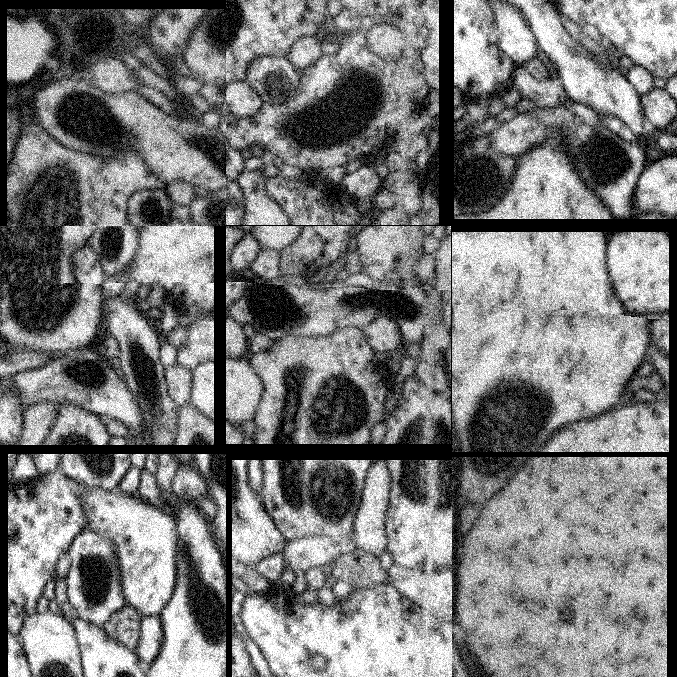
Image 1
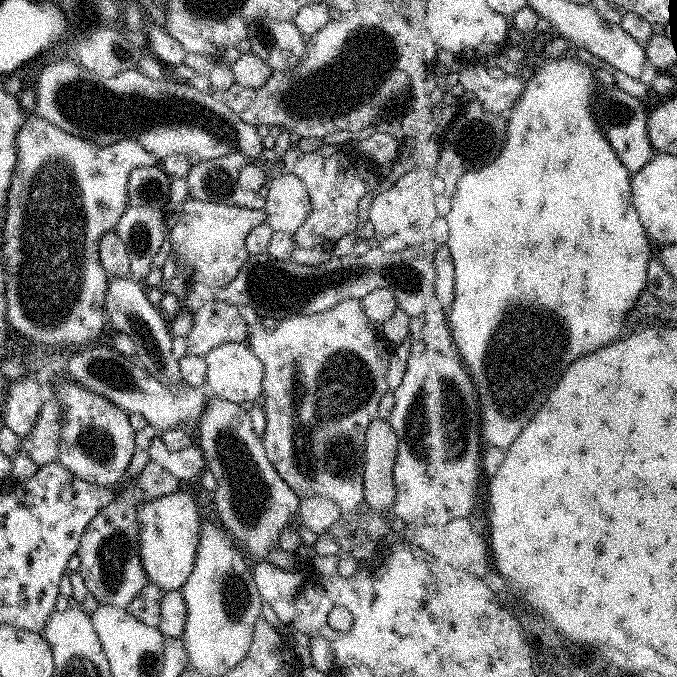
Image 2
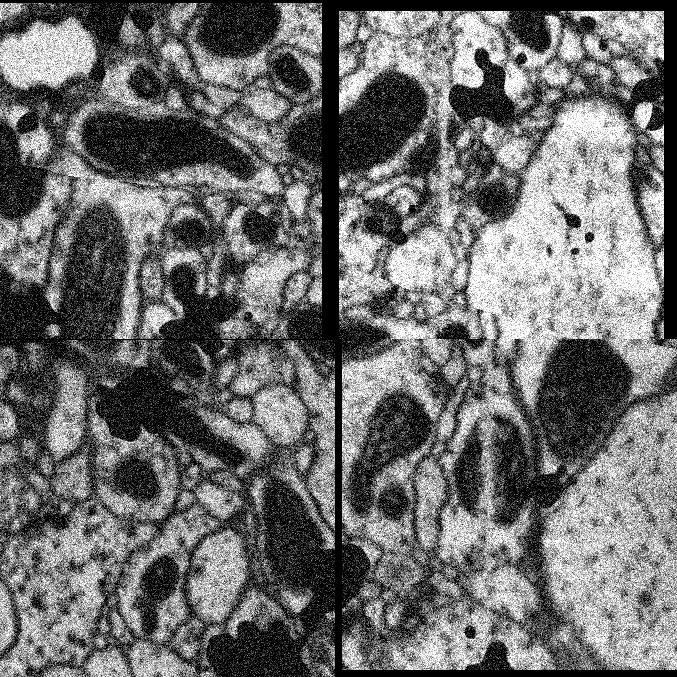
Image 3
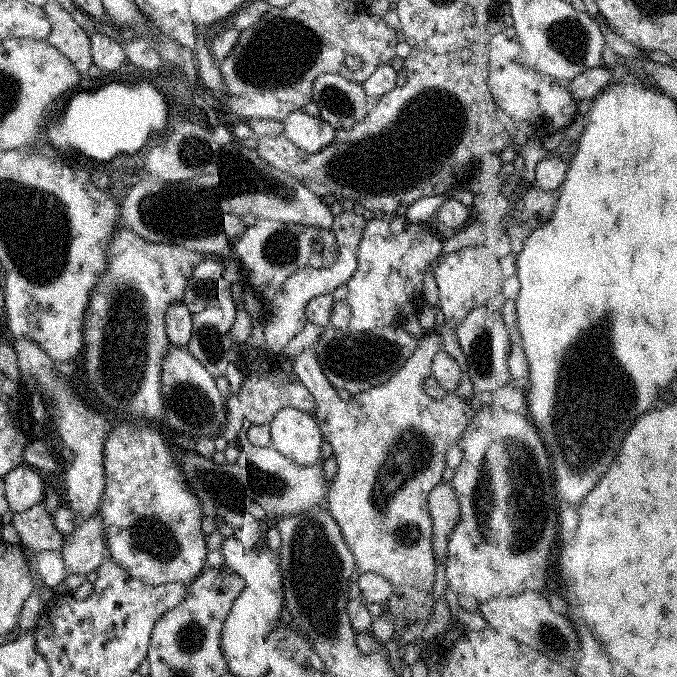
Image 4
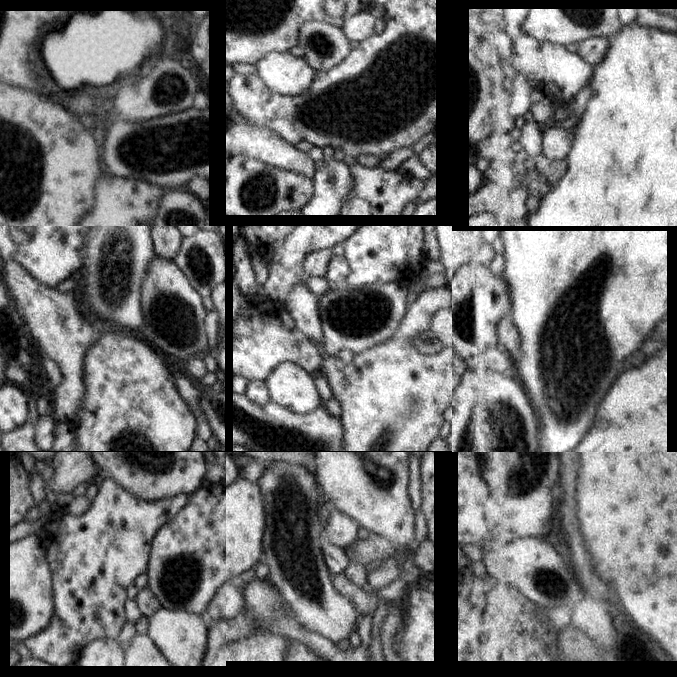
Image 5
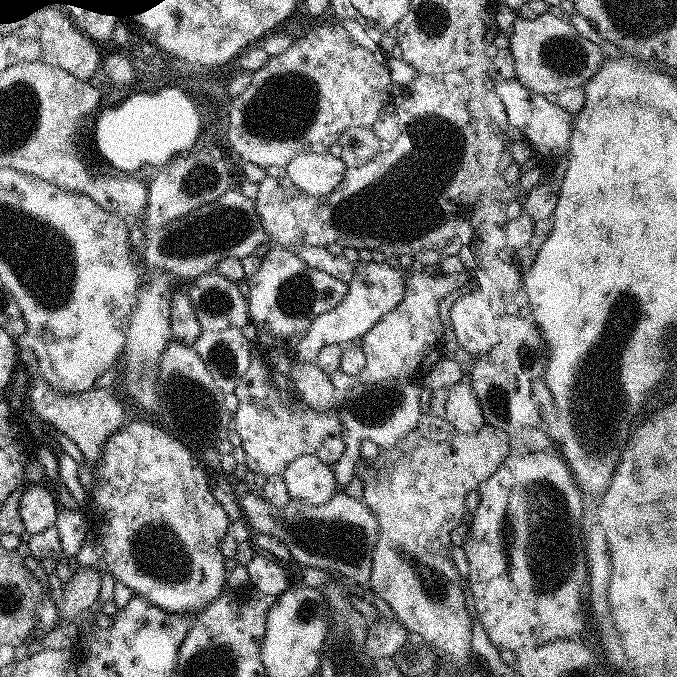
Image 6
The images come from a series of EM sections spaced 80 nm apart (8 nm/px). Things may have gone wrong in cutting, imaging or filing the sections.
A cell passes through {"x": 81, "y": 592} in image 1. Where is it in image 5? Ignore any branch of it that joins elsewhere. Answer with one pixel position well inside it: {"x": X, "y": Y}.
{"x": 188, "y": 563}

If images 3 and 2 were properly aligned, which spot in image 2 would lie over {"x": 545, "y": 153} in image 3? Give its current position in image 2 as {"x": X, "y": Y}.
{"x": 521, "y": 94}

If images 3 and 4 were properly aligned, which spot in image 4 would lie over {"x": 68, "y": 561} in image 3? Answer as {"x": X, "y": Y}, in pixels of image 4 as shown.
{"x": 95, "y": 626}

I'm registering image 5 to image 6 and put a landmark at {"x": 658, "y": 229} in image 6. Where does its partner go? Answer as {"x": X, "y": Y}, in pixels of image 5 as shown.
{"x": 668, "y": 180}

